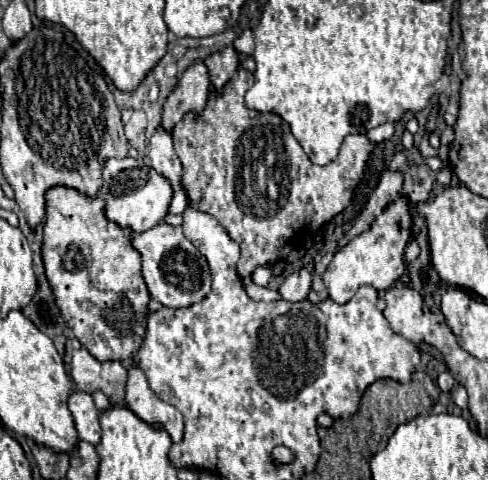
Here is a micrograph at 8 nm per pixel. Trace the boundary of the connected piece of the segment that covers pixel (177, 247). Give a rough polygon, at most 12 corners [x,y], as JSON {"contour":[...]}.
{"contour":[[180,226],[136,234],[142,276],[164,306],[208,296],[208,262]]}

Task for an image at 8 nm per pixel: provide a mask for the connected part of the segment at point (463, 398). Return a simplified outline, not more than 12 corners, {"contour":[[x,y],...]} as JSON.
{"contour":[[455,385],[452,399],[459,408],[467,408],[468,394],[462,385]]}

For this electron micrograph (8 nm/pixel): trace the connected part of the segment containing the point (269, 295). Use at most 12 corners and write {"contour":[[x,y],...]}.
{"contour":[[248,282],[248,296],[252,300],[278,300],[276,290]]}

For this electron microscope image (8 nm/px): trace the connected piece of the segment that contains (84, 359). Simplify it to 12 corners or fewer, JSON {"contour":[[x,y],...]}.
{"contour":[[86,348],[72,352],[72,380],[80,392],[102,390],[124,402],[126,368],[98,362]]}

